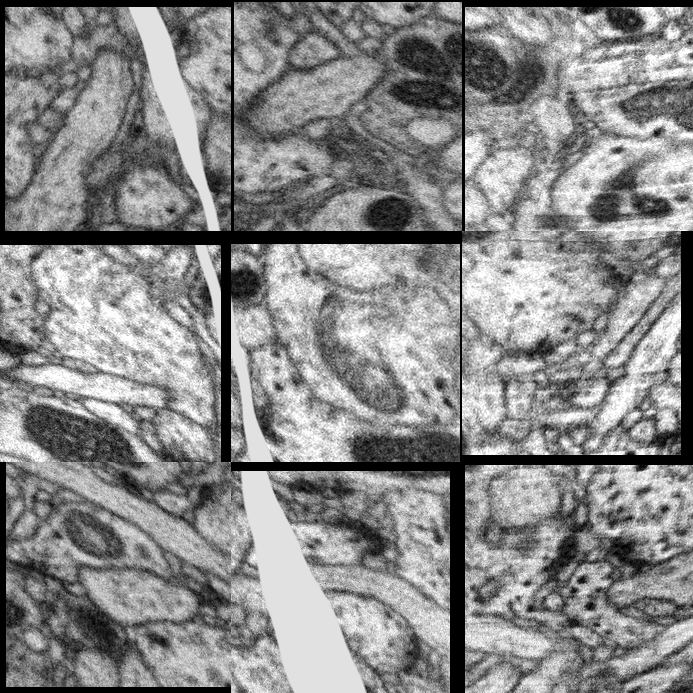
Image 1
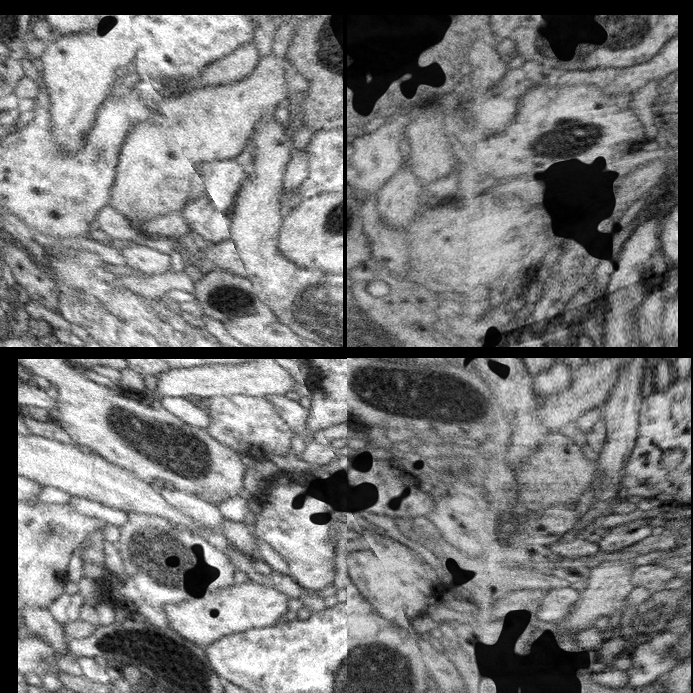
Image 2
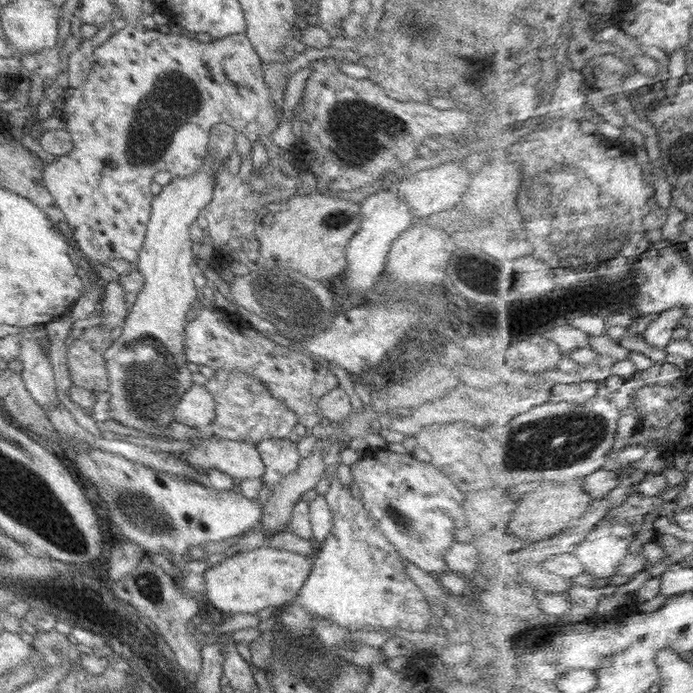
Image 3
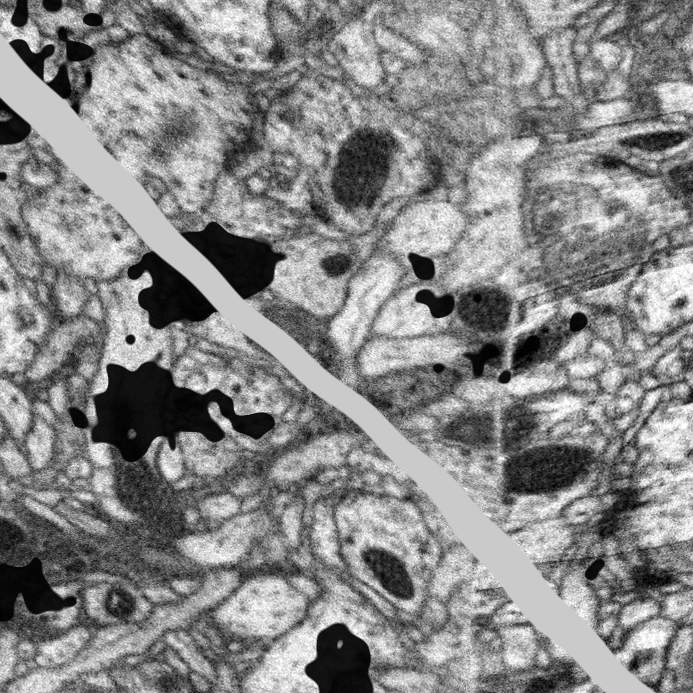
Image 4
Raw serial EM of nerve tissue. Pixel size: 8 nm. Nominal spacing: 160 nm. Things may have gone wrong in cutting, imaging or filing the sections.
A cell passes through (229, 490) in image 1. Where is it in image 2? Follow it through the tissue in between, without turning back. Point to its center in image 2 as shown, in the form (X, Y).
(294, 521)

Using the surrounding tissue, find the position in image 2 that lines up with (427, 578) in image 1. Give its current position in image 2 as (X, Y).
(455, 520)

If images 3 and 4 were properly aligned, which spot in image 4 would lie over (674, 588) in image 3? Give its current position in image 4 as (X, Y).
(644, 615)

